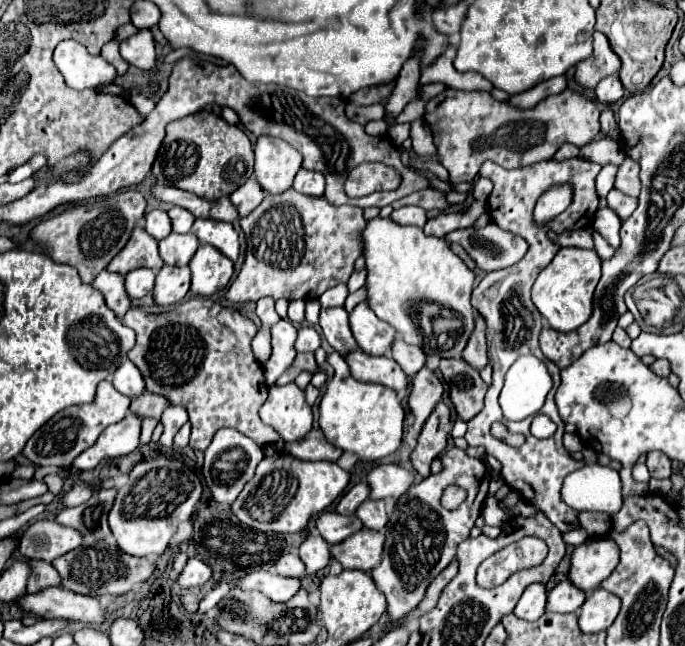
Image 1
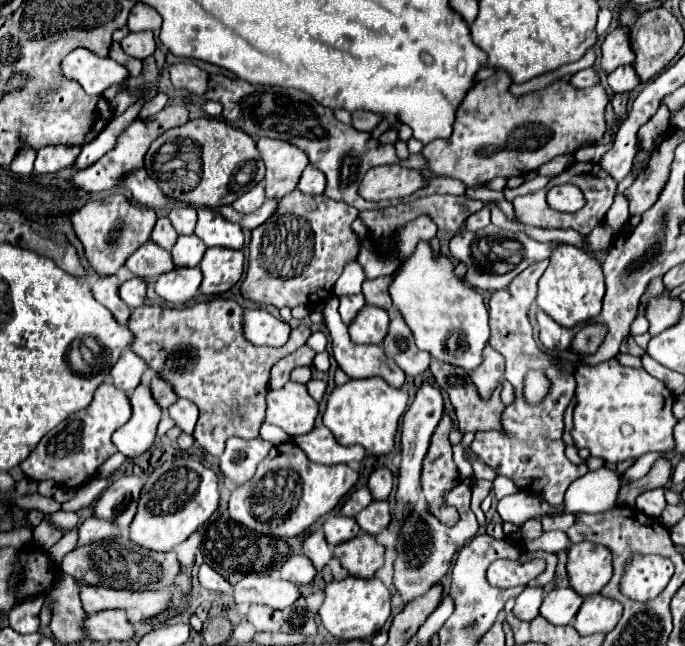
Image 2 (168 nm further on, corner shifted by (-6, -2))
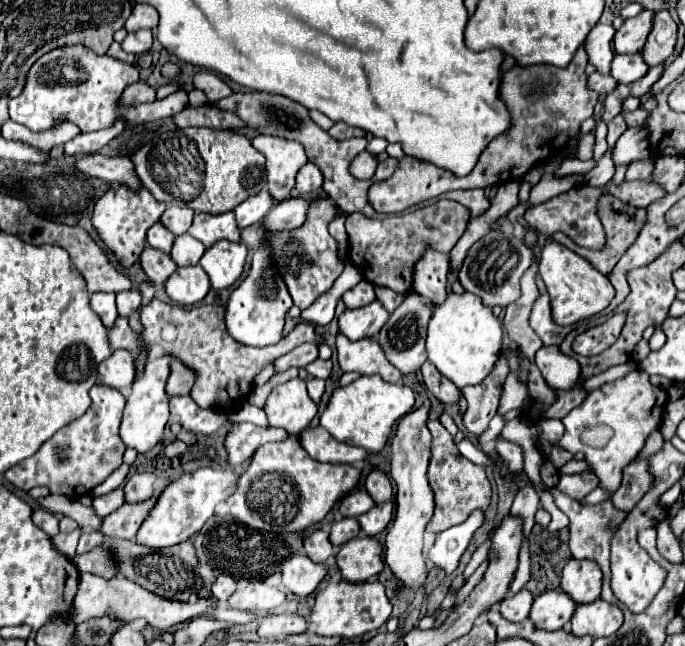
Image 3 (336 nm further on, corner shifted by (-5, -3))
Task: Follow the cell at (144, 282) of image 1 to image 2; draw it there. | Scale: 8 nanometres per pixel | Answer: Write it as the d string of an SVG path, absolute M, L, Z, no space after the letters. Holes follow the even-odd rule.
M132 277L120 285L120 297L126 301L130 309L144 305L146 301L146 283L140 277Z

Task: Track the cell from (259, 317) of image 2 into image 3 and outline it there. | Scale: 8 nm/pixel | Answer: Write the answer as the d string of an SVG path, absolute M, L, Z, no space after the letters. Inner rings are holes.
M261 246L253 256L253 266L249 270L249 276L229 296L227 314L225 314L227 330L241 344L251 344L259 348L277 344L283 338L285 314L291 304L293 302L291 302L291 296L287 294L287 288L283 286L283 280L271 266L271 258L267 250Z

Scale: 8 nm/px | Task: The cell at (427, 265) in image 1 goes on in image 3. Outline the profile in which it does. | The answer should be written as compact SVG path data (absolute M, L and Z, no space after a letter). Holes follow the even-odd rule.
M447 292L441 304L427 302L431 308L431 318L427 324L427 340L425 348L429 360L443 372L457 388L467 384L479 384L495 366L497 358L501 356L503 342L501 342L501 322L493 316L491 308L485 306L475 294L463 292Z

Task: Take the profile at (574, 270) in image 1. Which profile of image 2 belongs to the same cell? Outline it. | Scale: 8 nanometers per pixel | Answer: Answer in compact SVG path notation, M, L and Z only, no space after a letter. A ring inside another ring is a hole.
M556 245L550 255L550 265L538 281L536 303L562 327L574 327L580 321L594 319L602 309L604 299L602 265L590 253L574 245Z

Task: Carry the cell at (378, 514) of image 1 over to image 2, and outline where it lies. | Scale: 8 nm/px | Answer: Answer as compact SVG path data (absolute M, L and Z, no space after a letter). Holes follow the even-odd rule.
M372 501L364 511L356 515L356 523L370 535L378 535L382 529L386 529L390 519L392 515L388 501Z

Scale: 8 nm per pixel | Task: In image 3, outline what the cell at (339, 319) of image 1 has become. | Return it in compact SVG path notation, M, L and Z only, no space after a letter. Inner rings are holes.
M361 280L357 286L353 286L351 290L347 290L343 294L343 302L349 310L353 308L361 308L361 306L367 306L369 302L375 300L375 292L373 292L373 284L367 282L367 280Z

